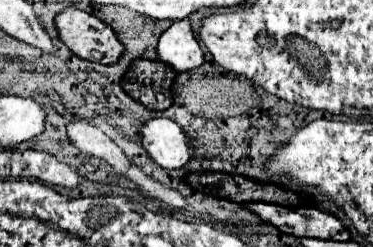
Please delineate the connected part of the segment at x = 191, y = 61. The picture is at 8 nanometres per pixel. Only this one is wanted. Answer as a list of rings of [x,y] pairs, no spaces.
[[[175,20],[159,38],[157,56],[175,72],[187,72],[203,64],[203,50],[197,44],[189,20]]]

